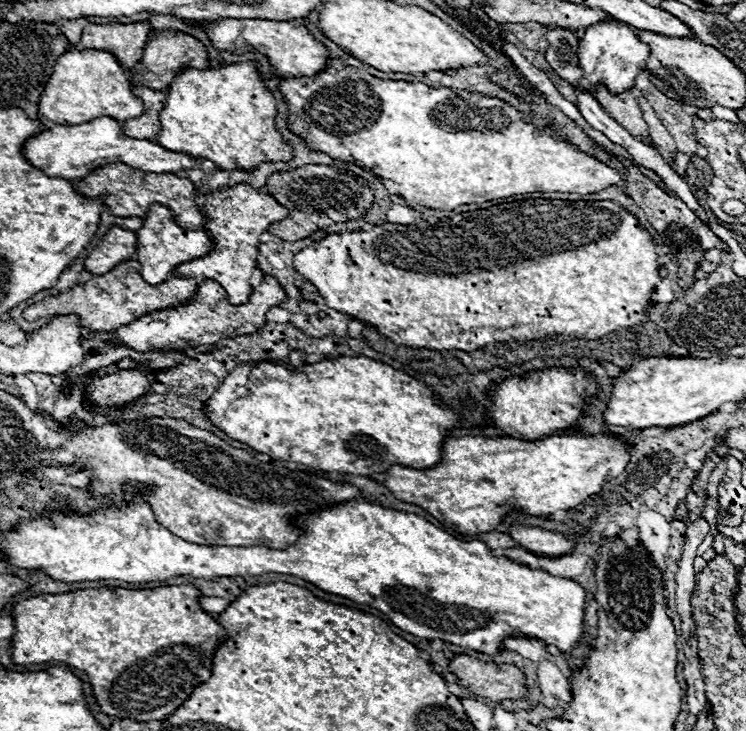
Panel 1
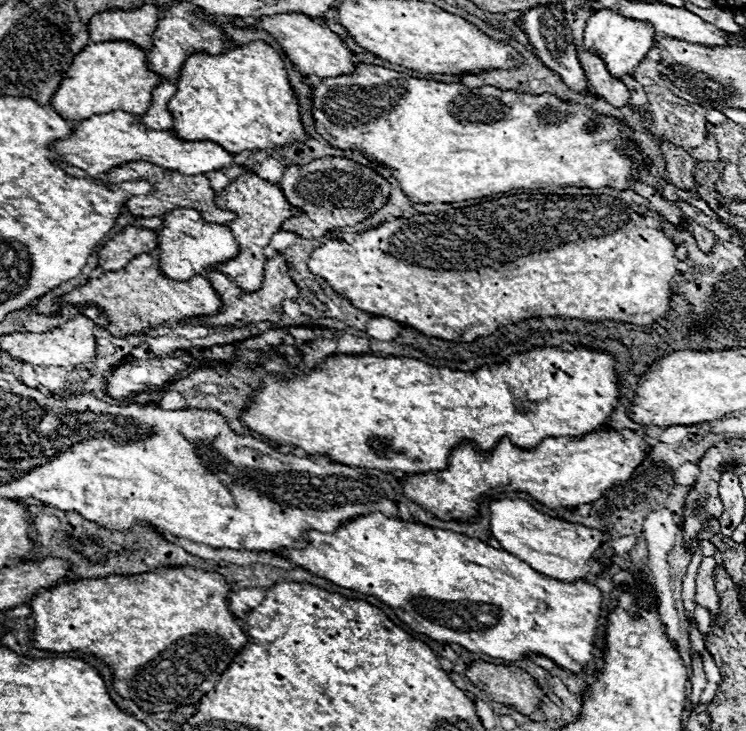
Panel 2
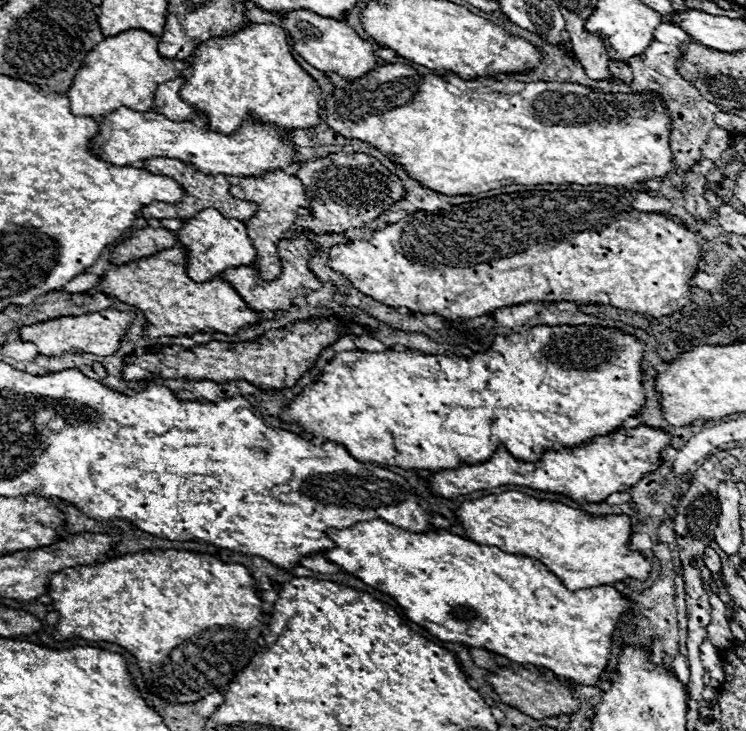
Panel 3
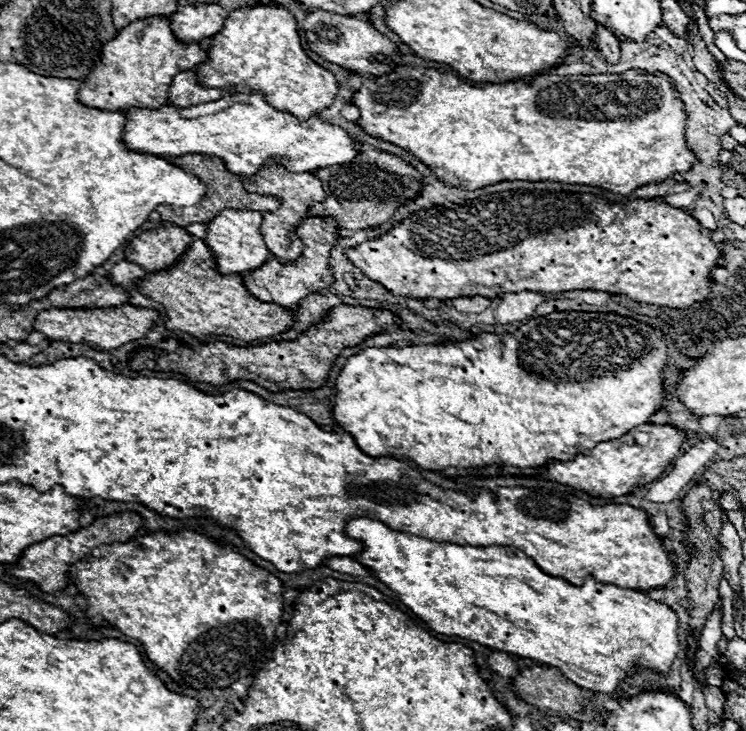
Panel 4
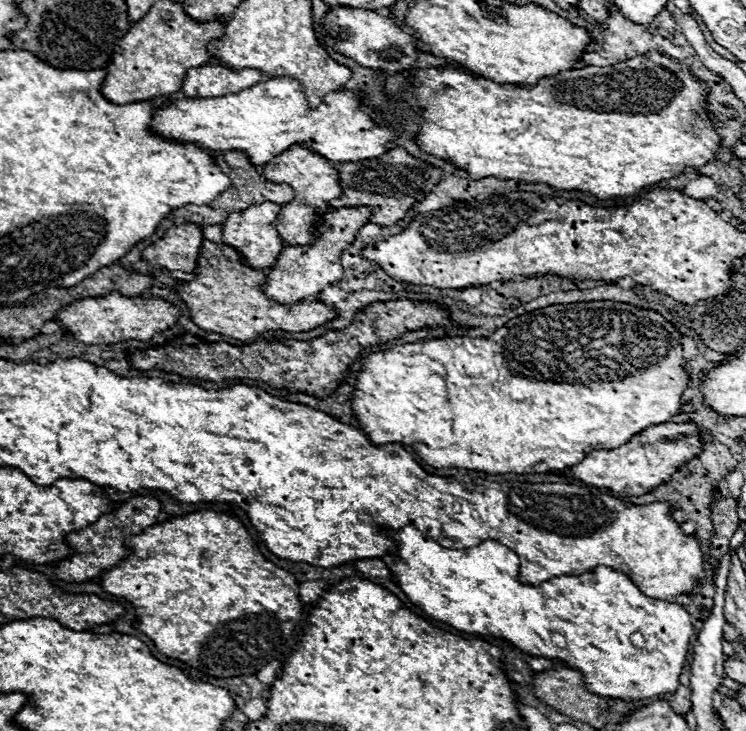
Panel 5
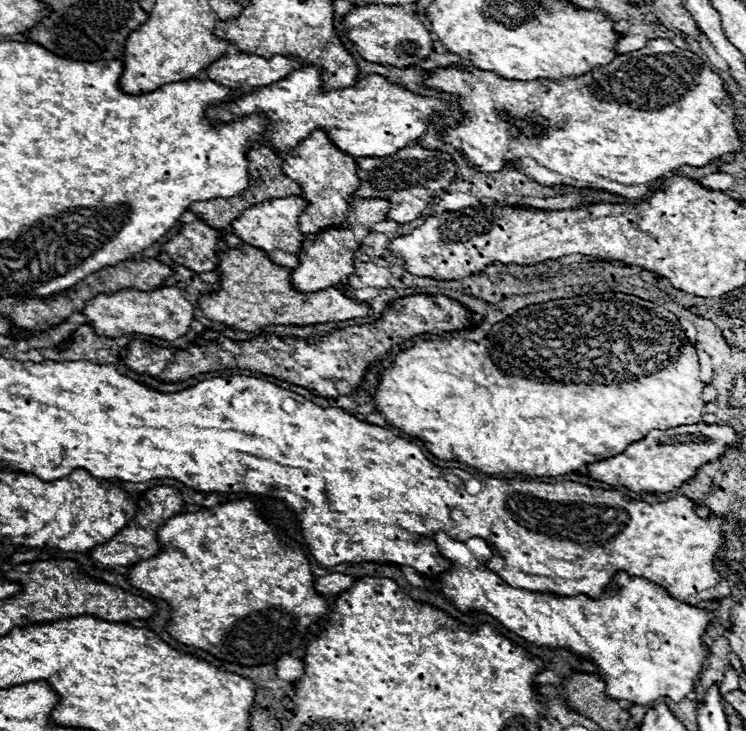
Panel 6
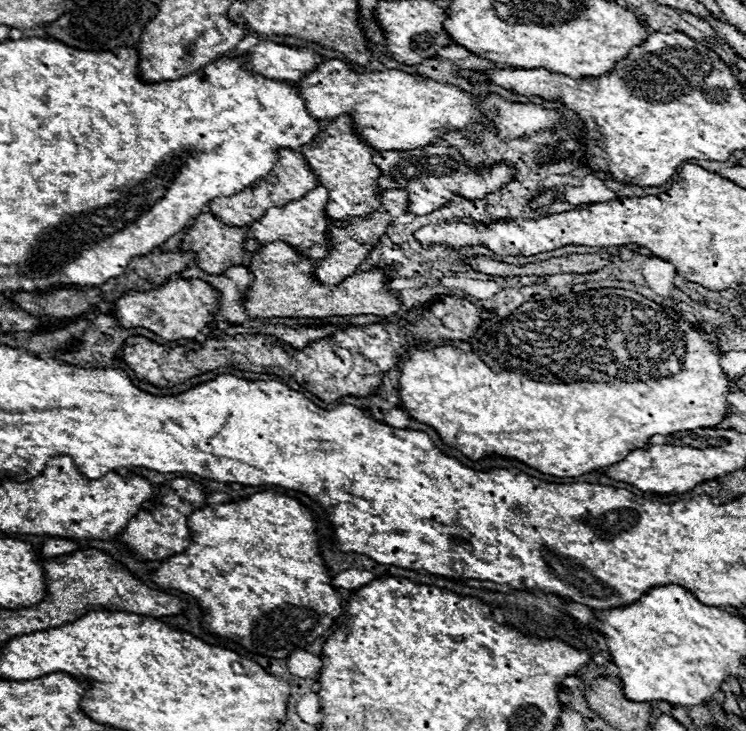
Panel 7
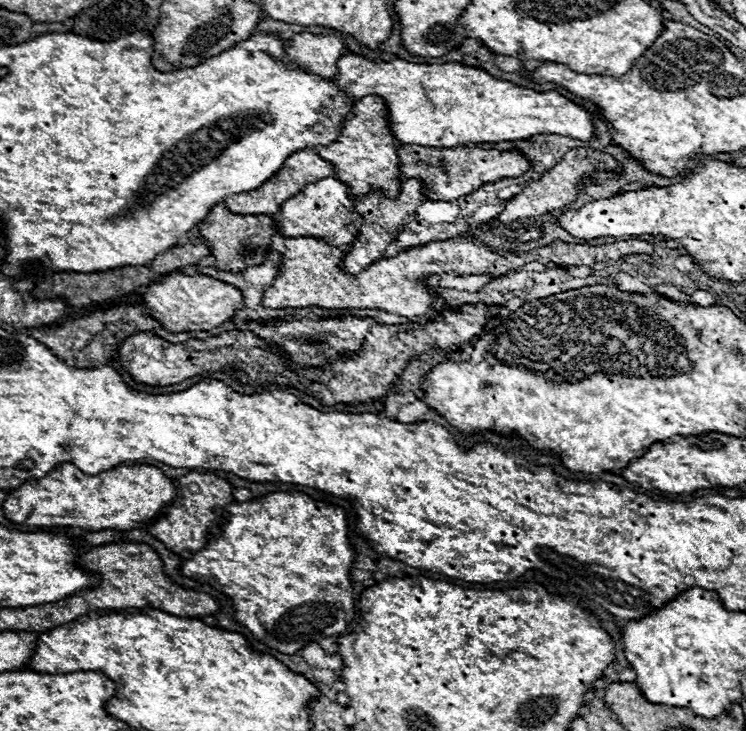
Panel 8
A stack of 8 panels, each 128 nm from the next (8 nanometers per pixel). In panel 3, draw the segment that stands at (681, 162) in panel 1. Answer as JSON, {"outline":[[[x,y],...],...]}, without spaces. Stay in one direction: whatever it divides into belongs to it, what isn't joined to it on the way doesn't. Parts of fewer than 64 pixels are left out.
{"outline":[[[714,128],[708,134],[708,140],[702,146],[702,158],[706,160],[718,160],[722,156],[722,152],[730,146],[730,132],[726,132],[724,128]]]}

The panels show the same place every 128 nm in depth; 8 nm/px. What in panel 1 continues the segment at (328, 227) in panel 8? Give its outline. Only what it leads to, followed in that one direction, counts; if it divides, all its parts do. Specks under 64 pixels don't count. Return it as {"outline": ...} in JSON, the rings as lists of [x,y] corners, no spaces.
{"outline":[[[154,204],[148,208],[142,228],[138,228],[134,234],[136,234],[134,258],[136,262],[140,262],[142,266],[140,274],[148,284],[160,284],[172,278],[170,272],[174,272],[178,264],[184,264],[186,260],[194,260],[196,256],[204,256],[206,252],[210,252],[210,238],[206,236],[206,232],[178,228],[170,216],[170,210],[162,208],[160,204]]]}

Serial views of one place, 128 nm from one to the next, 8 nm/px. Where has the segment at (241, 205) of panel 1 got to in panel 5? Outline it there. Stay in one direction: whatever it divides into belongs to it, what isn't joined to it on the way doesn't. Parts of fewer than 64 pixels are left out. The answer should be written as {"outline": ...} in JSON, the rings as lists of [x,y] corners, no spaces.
{"outline":[[[292,148],[290,152],[282,152],[282,156],[266,162],[262,166],[262,176],[268,182],[292,186],[294,200],[290,204],[284,204],[278,212],[276,230],[286,246],[304,246],[312,240],[312,232],[318,220],[330,212],[328,202],[332,198],[338,198],[338,174],[334,172],[334,164],[322,160],[322,156],[314,156],[314,152],[306,152],[306,148]]]}

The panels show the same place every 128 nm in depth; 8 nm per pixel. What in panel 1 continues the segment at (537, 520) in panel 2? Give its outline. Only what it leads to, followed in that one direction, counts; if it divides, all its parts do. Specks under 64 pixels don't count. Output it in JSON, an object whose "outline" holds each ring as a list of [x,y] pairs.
{"outline":[[[514,526],[512,538],[518,544],[532,550],[534,554],[540,554],[540,556],[546,556],[546,558],[554,558],[554,556],[560,556],[560,554],[572,550],[572,542],[568,542],[566,536],[554,534],[554,532],[548,532],[548,530],[540,530],[540,528]]]}

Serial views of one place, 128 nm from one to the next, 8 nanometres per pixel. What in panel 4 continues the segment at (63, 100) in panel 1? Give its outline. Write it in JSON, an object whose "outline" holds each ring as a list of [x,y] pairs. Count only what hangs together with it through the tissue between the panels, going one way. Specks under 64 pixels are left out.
{"outline":[[[150,18],[150,20],[138,20],[134,24],[128,24],[118,32],[118,36],[102,46],[100,64],[94,64],[90,74],[84,78],[84,84],[78,90],[78,102],[88,108],[98,110],[126,110],[126,106],[136,108],[160,108],[168,100],[168,86],[170,78],[174,78],[182,70],[190,70],[198,64],[202,64],[206,58],[206,50],[202,50],[198,44],[178,44],[170,32],[170,18]]]}

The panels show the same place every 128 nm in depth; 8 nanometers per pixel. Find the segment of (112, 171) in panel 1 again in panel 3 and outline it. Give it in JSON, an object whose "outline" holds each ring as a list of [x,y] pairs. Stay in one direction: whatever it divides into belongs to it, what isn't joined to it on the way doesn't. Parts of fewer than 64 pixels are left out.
{"outline":[[[150,158],[142,164],[144,170],[152,172],[152,174],[162,174],[162,176],[170,176],[174,178],[180,188],[182,188],[182,200],[176,204],[164,204],[164,202],[154,202],[154,204],[146,204],[142,208],[142,216],[144,218],[180,218],[180,220],[188,220],[192,218],[196,212],[204,210],[204,208],[216,208],[224,218],[236,218],[236,220],[246,220],[250,216],[254,216],[256,206],[250,202],[240,202],[234,200],[230,196],[230,184],[226,182],[224,176],[206,176],[202,172],[194,172],[190,168],[190,164],[182,164],[180,160],[172,160],[172,158]]]}

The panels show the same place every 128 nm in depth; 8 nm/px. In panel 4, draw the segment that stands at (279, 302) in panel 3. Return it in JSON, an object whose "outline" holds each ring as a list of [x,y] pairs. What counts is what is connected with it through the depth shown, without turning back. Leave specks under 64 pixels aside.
{"outline":[[[304,218],[300,222],[300,226],[296,228],[296,236],[302,240],[304,250],[302,254],[288,264],[280,264],[276,258],[268,260],[266,264],[262,264],[256,270],[250,270],[248,274],[242,276],[244,286],[250,290],[250,294],[254,298],[258,298],[260,302],[268,302],[268,304],[278,304],[278,306],[294,306],[298,304],[304,296],[314,294],[316,290],[328,288],[334,282],[334,276],[330,272],[328,266],[328,258],[330,258],[330,248],[334,246],[334,232],[336,232],[336,224],[334,220],[318,220],[318,218]]]}

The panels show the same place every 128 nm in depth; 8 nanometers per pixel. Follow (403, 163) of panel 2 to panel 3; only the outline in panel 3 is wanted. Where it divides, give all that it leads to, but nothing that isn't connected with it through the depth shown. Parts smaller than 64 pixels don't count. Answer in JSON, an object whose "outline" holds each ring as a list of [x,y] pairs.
{"outline":[[[378,64],[378,68],[370,70],[362,78],[356,78],[350,82],[350,86],[334,86],[332,92],[324,98],[324,120],[326,124],[338,132],[344,138],[356,138],[362,142],[368,142],[370,146],[382,150],[392,162],[400,164],[410,178],[414,178],[422,188],[446,194],[446,196],[464,196],[464,194],[480,194],[488,190],[496,190],[510,184],[522,184],[522,186],[536,186],[536,184],[602,184],[602,186],[624,186],[628,190],[636,188],[638,182],[662,178],[676,166],[672,164],[672,152],[668,146],[670,138],[670,118],[660,112],[660,108],[654,108],[654,102],[650,98],[644,98],[640,94],[596,94],[590,88],[584,88],[580,84],[560,84],[560,82],[496,82],[492,78],[480,78],[480,80],[460,80],[458,76],[450,74],[448,78],[442,76],[424,76],[416,72],[414,68],[408,68],[404,64]]]}

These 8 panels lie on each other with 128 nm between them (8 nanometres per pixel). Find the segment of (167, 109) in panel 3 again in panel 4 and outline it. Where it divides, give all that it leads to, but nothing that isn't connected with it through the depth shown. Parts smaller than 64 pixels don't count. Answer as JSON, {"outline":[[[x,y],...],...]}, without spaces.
{"outline":[[[186,70],[180,72],[172,78],[170,82],[170,94],[168,94],[168,106],[176,108],[190,108],[202,102],[212,102],[222,98],[224,90],[214,90],[214,88],[202,88],[196,82],[196,72]]]}

